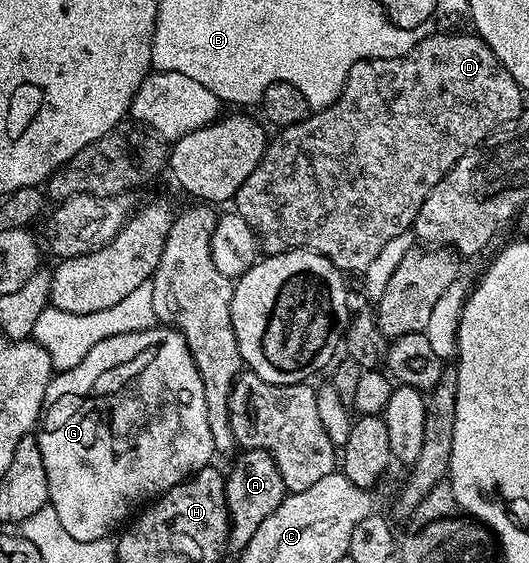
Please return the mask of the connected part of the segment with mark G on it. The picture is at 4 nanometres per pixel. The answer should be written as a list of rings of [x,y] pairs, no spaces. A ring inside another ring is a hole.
[[[155,325],[148,329],[108,337],[92,345],[92,349],[88,349],[88,357],[84,357],[80,365],[55,374],[47,385],[47,392],[44,393],[40,426],[37,428],[36,438],[40,457],[44,457],[44,473],[48,473],[49,506],[56,509],[56,517],[60,517],[60,525],[64,525],[64,529],[68,529],[68,533],[76,537],[76,541],[96,541],[107,538],[111,534],[110,530],[121,519],[131,518],[135,508],[149,504],[177,483],[182,483],[200,469],[211,466],[213,459],[210,458],[215,458],[216,455],[212,445],[212,433],[208,430],[208,405],[204,405],[204,385],[200,381],[200,373],[192,361],[192,353],[184,337],[173,327],[165,325]]]

